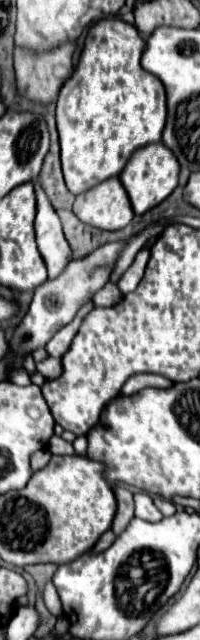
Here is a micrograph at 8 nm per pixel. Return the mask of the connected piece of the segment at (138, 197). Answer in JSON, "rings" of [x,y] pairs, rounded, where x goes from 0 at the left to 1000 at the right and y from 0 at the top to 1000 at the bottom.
{"rings":[[[790,222],[670,238],[670,247],[650,247],[650,256],[630,256],[630,266],[600,269],[600,284],[640,300],[670,331],[720,334],[860,303],[860,297],[890,291],[890,272],[900,272],[900,256],[880,244],[810,222]]]}

